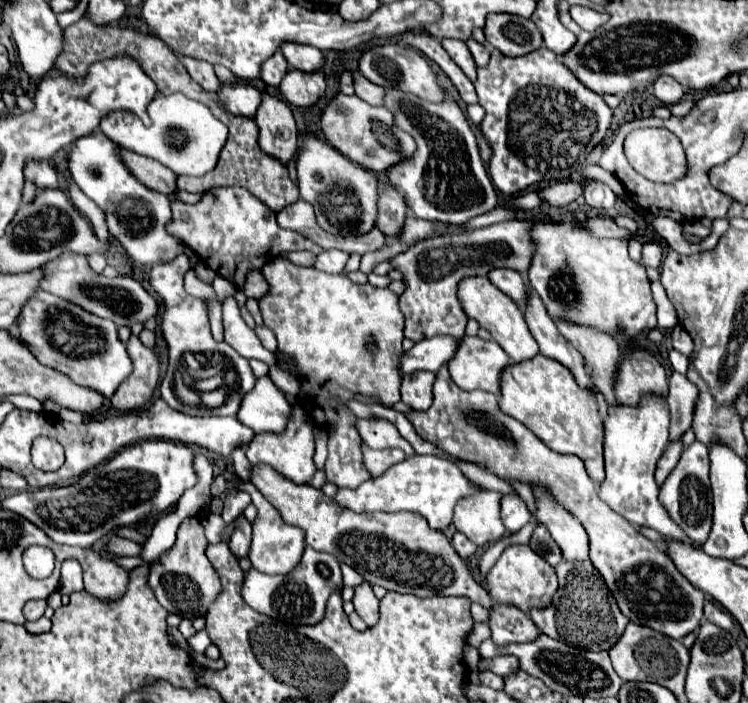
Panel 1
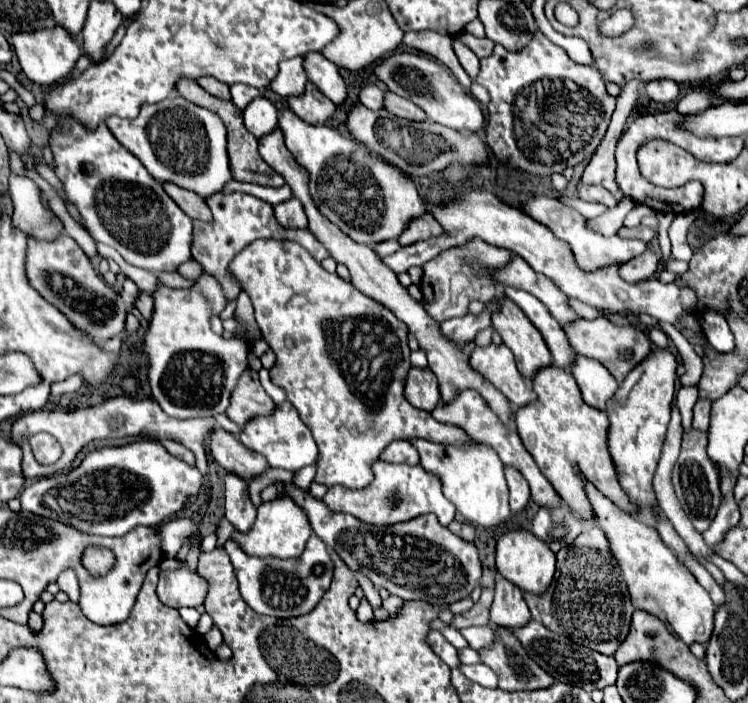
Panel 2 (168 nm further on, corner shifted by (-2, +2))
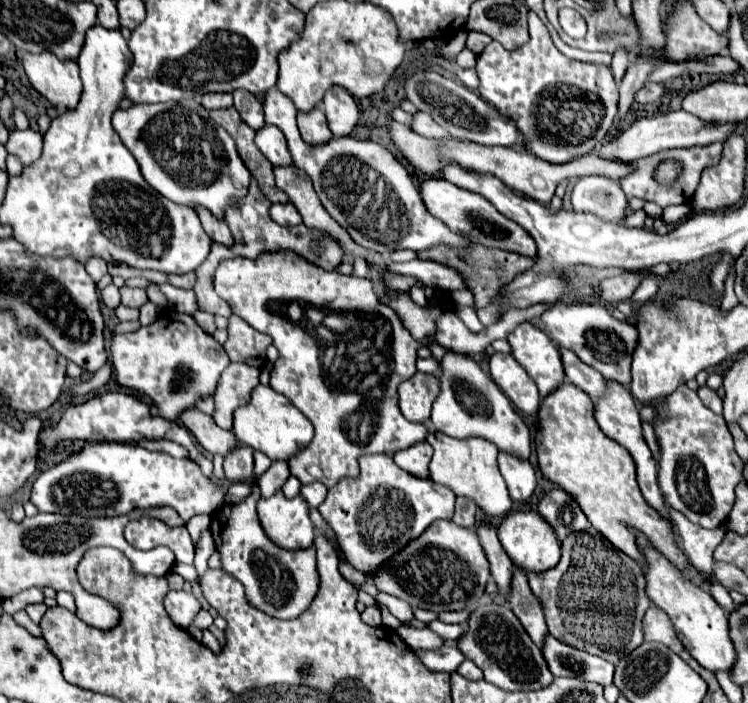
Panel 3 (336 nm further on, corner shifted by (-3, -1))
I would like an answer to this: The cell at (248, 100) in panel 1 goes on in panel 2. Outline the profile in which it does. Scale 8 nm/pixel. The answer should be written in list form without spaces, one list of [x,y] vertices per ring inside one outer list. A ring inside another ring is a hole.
[[[257,97],[243,109],[245,127],[259,139],[271,133],[277,125],[277,109],[267,97]]]

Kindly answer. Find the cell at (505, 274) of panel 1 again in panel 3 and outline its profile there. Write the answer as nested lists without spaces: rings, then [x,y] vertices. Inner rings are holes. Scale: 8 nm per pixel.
[[[560,350],[562,362],[566,370],[566,380],[580,390],[584,390],[590,398],[600,398],[606,390],[606,378],[598,374],[594,368],[586,366],[580,358],[576,358],[570,350]]]

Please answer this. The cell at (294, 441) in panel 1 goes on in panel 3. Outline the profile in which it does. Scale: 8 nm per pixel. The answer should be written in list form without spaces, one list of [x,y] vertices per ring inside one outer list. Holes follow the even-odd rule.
[[[258,384],[252,390],[250,402],[240,406],[234,412],[232,432],[240,444],[246,444],[254,450],[264,452],[270,460],[286,460],[286,458],[294,456],[296,452],[300,452],[302,448],[306,448],[310,444],[310,440],[314,438],[314,428],[312,428],[310,420],[306,420],[306,416],[294,404],[290,404],[290,400],[286,396],[274,392],[270,386],[262,386],[262,384]]]

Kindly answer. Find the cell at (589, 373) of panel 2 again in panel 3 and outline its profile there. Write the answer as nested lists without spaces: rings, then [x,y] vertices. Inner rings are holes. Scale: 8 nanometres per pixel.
[[[608,382],[608,388],[606,388],[606,396],[594,400],[594,416],[596,416],[596,422],[598,426],[602,428],[602,432],[612,438],[614,442],[620,442],[620,446],[624,446],[630,456],[634,458],[636,462],[636,472],[638,472],[638,484],[640,484],[640,490],[642,490],[642,496],[646,498],[646,502],[656,508],[664,518],[670,518],[668,516],[668,510],[662,502],[662,494],[658,490],[658,482],[656,482],[656,462],[652,458],[652,452],[648,448],[648,444],[644,442],[644,436],[642,436],[642,428],[640,428],[640,416],[638,416],[638,408],[636,408],[636,402],[632,398],[632,394],[620,386],[618,382]]]

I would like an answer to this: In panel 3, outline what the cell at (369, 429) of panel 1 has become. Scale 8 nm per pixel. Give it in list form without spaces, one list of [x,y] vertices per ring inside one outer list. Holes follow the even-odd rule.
[[[430,432],[430,444],[434,456],[430,462],[430,478],[438,484],[448,486],[456,496],[466,496],[474,500],[488,516],[506,514],[512,506],[512,500],[506,490],[506,482],[498,470],[498,448],[486,438],[468,438],[458,440],[442,432]]]

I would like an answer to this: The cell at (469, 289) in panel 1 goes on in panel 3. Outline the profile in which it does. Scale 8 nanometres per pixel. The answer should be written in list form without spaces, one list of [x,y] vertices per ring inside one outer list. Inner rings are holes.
[[[522,322],[510,336],[512,356],[526,368],[538,384],[540,396],[546,398],[564,382],[564,366],[558,346],[530,322]]]

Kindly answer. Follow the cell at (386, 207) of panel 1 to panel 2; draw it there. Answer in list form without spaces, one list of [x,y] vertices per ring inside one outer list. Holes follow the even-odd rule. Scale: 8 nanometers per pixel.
[[[427,211],[425,215],[419,215],[417,219],[411,219],[409,221],[409,227],[405,227],[405,233],[399,235],[399,243],[401,245],[411,245],[415,241],[421,241],[421,239],[429,239],[433,235],[441,235],[443,229],[441,225],[435,221],[435,217]]]

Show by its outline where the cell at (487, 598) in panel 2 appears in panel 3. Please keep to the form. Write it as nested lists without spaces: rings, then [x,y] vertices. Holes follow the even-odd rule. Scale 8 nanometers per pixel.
[[[398,626],[396,630],[400,634],[400,638],[412,648],[412,650],[434,650],[438,646],[442,646],[442,638],[438,634],[434,634],[428,628],[410,628],[410,626]]]

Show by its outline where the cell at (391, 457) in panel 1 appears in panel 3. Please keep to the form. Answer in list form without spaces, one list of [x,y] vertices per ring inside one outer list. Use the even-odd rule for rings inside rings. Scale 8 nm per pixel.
[[[420,442],[416,446],[410,446],[408,450],[394,454],[394,462],[402,470],[406,470],[408,474],[414,474],[418,478],[430,476],[430,470],[428,470],[430,458],[432,458],[432,446],[428,442]]]

